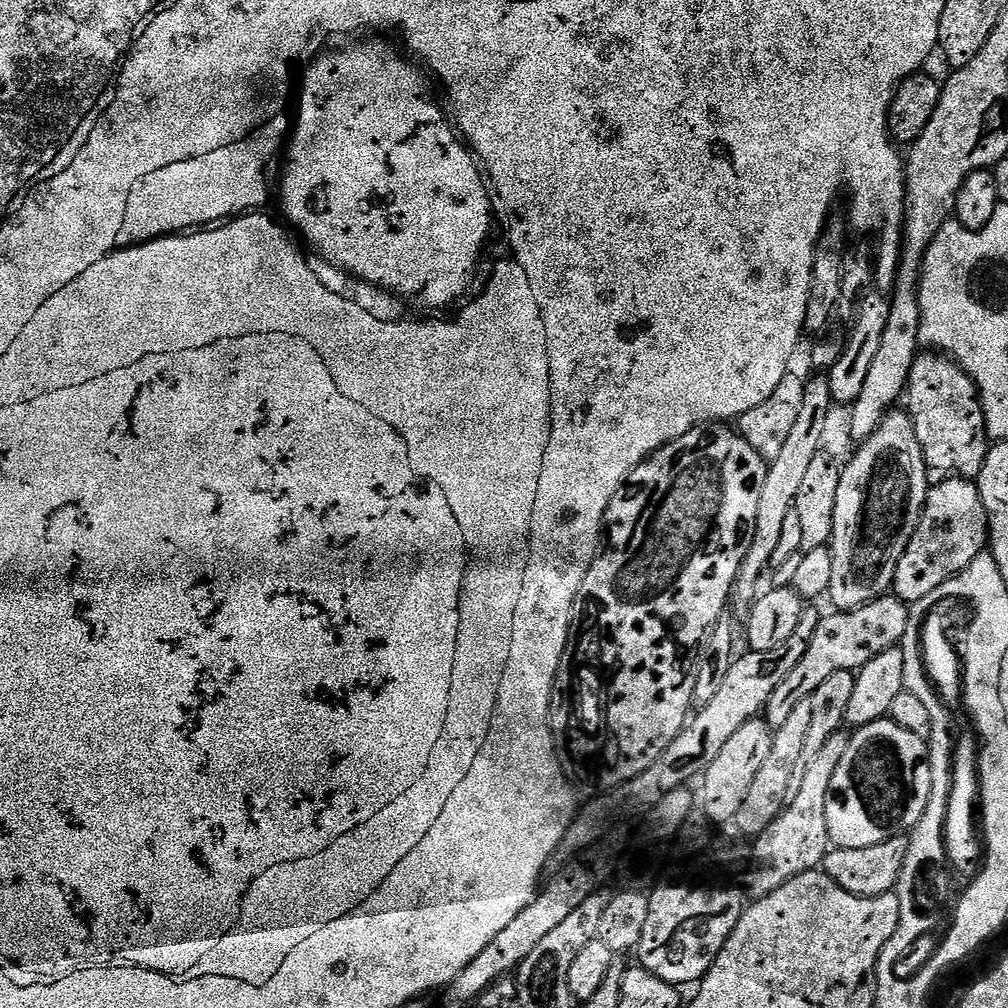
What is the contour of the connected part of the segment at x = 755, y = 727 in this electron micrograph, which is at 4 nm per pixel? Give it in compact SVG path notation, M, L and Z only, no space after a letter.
M755 718L746 722L742 730L738 730L726 742L726 747L710 762L710 766L705 770L702 783L704 783L704 804L702 810L712 819L713 825L723 826L735 821L738 809L742 807L742 801L746 798L746 793L750 790L750 785L754 783L754 777L758 775L758 770L770 758L772 749L773 729L768 727L768 721L763 718Z

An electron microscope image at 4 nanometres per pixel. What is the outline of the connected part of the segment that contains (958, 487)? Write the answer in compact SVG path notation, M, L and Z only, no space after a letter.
M968 478L941 479L929 487L914 538L902 554L898 574L894 574L892 592L909 606L916 604L951 576L964 572L989 544L988 515L979 487Z

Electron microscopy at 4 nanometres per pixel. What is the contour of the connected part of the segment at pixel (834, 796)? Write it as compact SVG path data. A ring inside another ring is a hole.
M887 718L851 733L826 798L828 838L835 847L878 846L878 842L911 833L922 822L932 793L928 746L929 741L902 730L902 726Z

